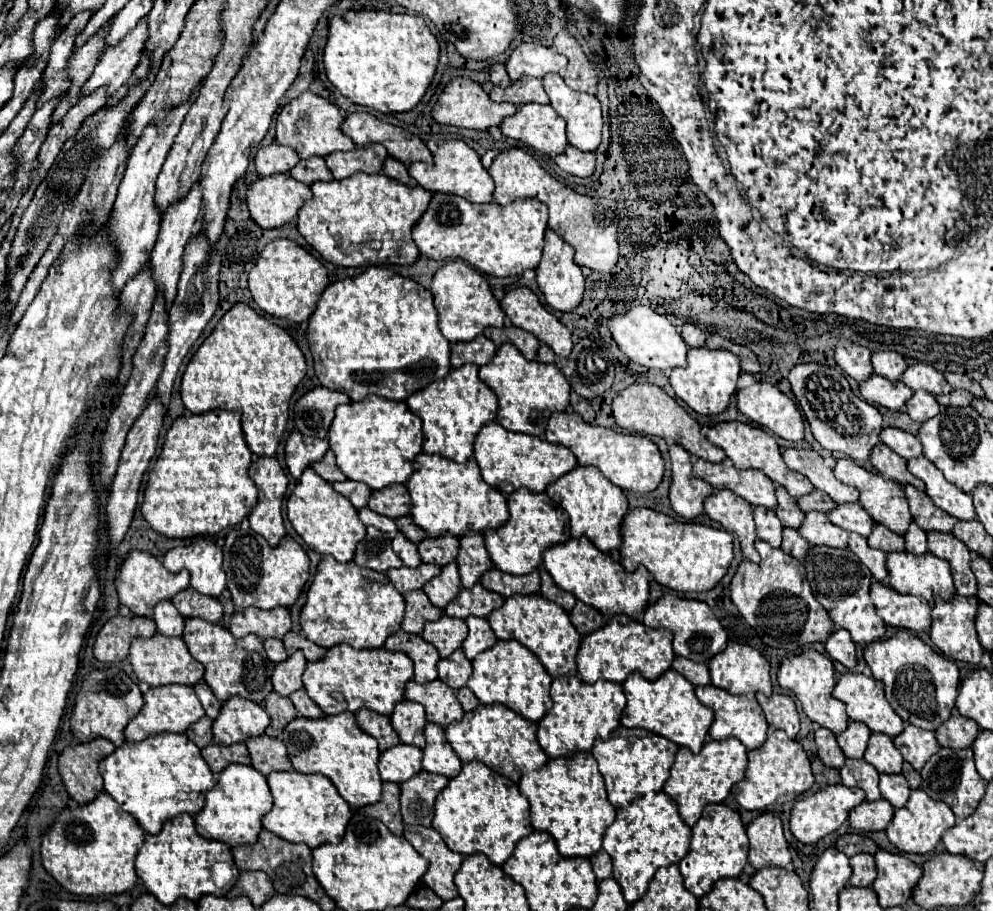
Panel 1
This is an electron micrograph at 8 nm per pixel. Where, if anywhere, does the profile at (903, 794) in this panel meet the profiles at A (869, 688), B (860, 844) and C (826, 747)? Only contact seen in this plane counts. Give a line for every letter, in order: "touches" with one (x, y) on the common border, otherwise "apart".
A: apart
B: apart
C: apart

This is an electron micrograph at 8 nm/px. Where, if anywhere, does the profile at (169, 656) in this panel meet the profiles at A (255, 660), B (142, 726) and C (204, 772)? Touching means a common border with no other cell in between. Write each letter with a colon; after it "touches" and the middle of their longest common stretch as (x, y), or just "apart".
A: touches (193, 657)
B: touches (172, 683)
C: apart

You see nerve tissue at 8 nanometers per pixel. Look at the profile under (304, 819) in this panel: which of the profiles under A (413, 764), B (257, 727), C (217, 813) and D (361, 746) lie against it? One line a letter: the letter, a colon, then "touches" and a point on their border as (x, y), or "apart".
A: apart
B: apart
C: touches (272, 801)
D: touches (331, 782)

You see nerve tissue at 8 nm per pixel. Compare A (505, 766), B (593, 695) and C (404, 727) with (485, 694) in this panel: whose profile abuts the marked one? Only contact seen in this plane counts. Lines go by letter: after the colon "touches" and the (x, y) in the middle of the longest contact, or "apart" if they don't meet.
A: touches (511, 710)
B: touches (551, 700)
C: apart

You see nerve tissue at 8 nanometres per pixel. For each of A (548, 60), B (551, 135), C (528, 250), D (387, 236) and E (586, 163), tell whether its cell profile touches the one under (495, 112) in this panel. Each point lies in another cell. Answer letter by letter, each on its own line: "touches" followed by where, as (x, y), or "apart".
A: apart
B: touches (509, 116)
C: apart
D: apart
E: apart

